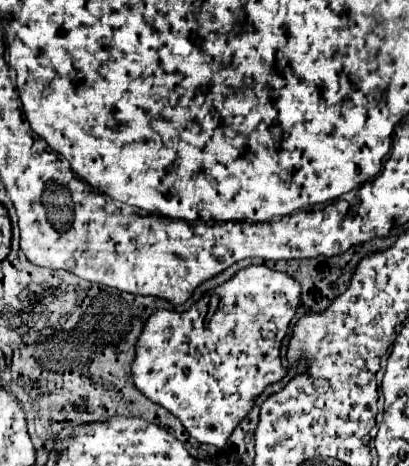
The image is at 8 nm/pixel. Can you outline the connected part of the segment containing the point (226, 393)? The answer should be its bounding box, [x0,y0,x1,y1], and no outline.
[132,266,300,448]

